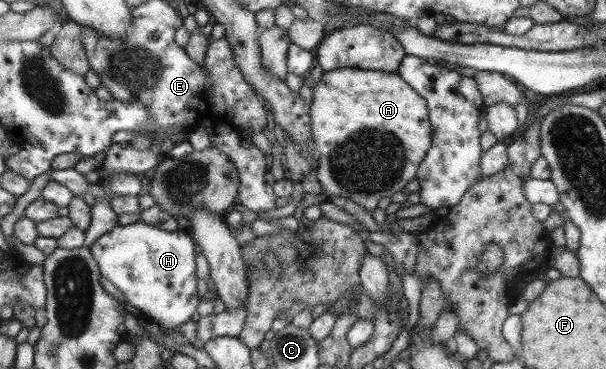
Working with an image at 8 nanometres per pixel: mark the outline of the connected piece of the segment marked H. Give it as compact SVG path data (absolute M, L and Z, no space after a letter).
M142 221L132 224L117 224L111 231L100 235L89 246L90 255L98 263L98 271L110 281L132 305L138 315L149 323L155 323L161 329L172 329L182 323L191 321L189 317L197 309L197 293L195 293L195 244L180 230L169 232L157 226L145 225Z

